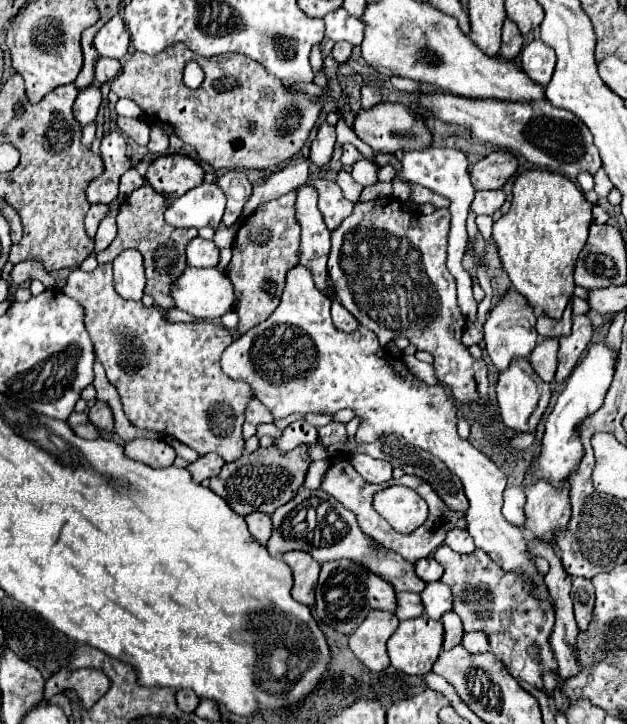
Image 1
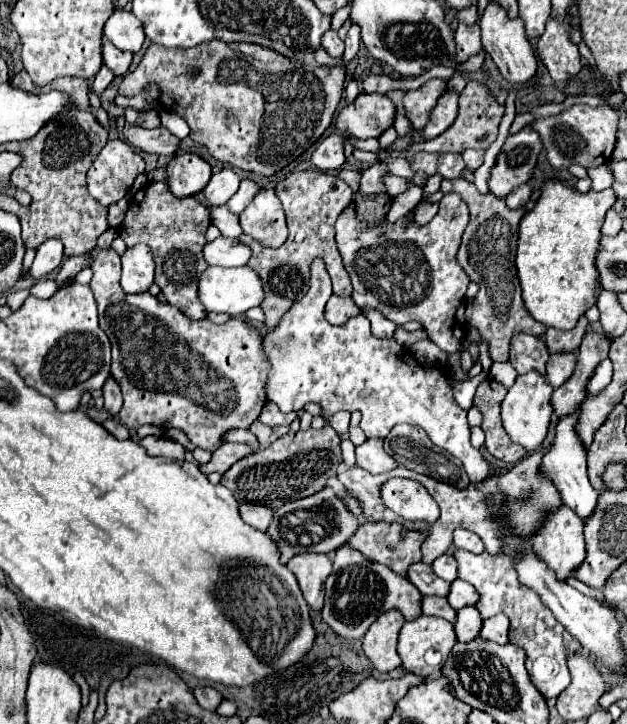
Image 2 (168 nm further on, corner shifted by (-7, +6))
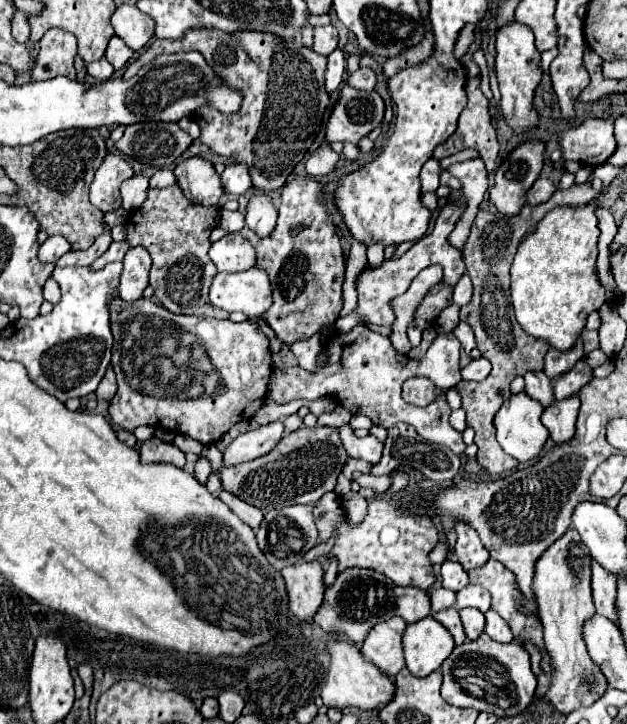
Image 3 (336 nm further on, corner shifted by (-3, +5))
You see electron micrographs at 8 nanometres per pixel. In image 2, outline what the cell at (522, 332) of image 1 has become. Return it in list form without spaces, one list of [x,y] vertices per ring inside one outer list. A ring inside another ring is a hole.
[[[517,332],[517,334],[513,334],[509,346],[511,346],[509,362],[513,364],[513,368],[519,374],[525,374],[529,370],[537,370],[537,372],[545,374],[549,350],[541,338],[533,336],[533,334]]]

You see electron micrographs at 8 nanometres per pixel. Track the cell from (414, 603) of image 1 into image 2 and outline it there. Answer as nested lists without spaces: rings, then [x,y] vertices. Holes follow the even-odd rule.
[[[423,596],[421,612],[425,616],[441,616],[449,622],[455,622],[455,610],[447,604],[447,598],[443,596]]]

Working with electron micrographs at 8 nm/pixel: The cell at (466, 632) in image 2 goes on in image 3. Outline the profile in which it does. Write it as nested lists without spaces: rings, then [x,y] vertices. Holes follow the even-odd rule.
[[[469,607],[469,609],[461,609],[459,615],[461,615],[461,621],[463,621],[465,633],[471,641],[477,639],[485,631],[485,617],[483,617],[481,611],[475,611],[475,609]]]

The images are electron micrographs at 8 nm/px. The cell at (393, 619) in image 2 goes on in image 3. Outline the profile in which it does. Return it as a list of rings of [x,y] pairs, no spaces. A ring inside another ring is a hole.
[[[393,617],[389,621],[377,623],[369,631],[369,635],[361,647],[363,657],[367,661],[375,663],[383,673],[397,675],[405,667],[403,649],[401,649],[401,639],[403,639],[405,627],[407,627],[407,623],[401,617]]]

